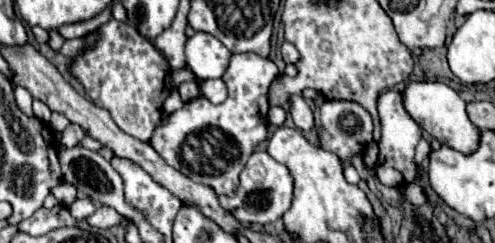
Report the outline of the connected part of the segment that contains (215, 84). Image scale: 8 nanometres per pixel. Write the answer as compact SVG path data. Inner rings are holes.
M207 80L201 82L201 94L213 104L221 104L227 98L227 86L223 80Z

